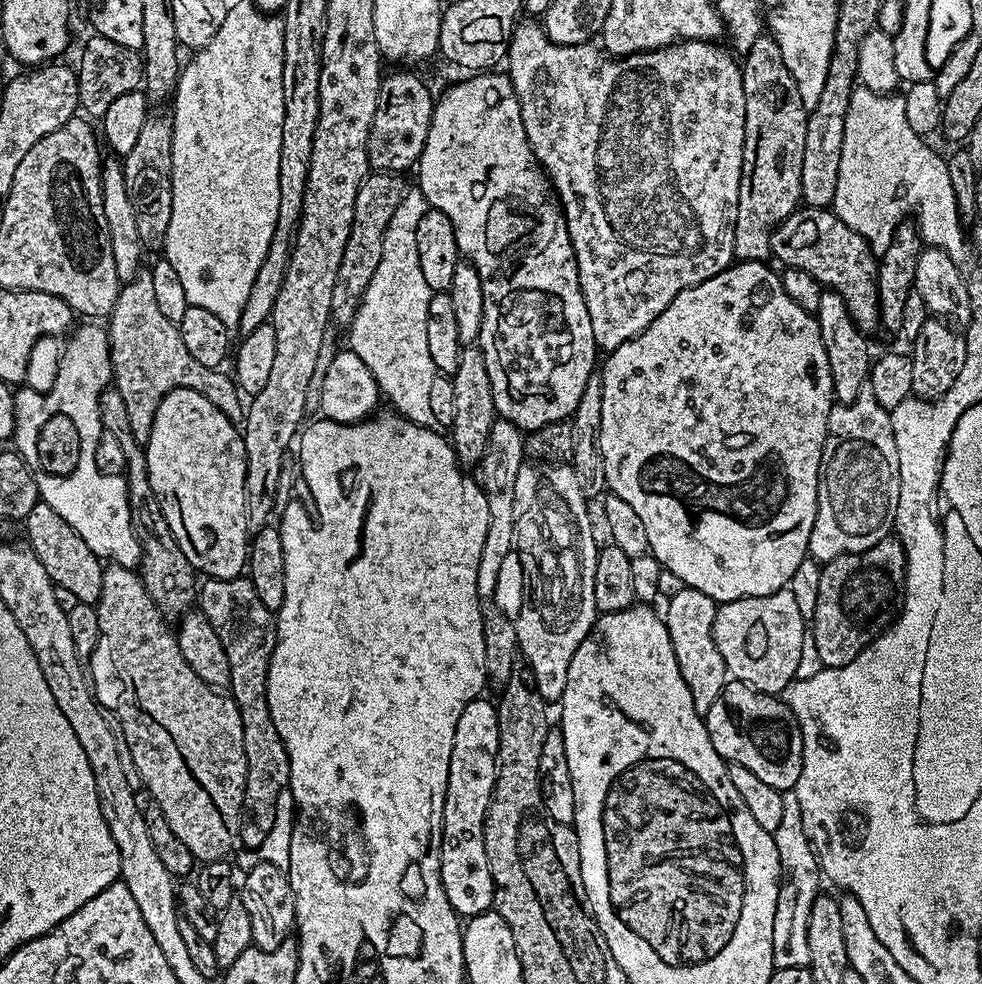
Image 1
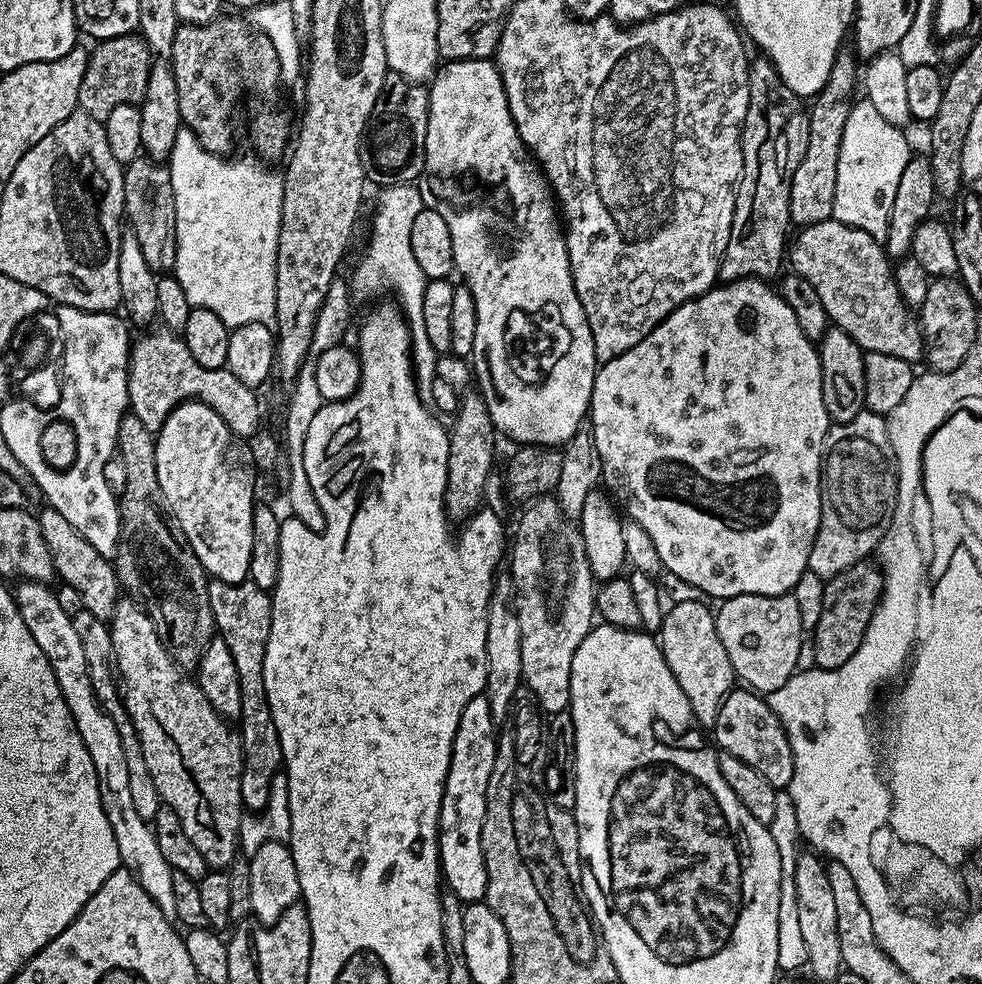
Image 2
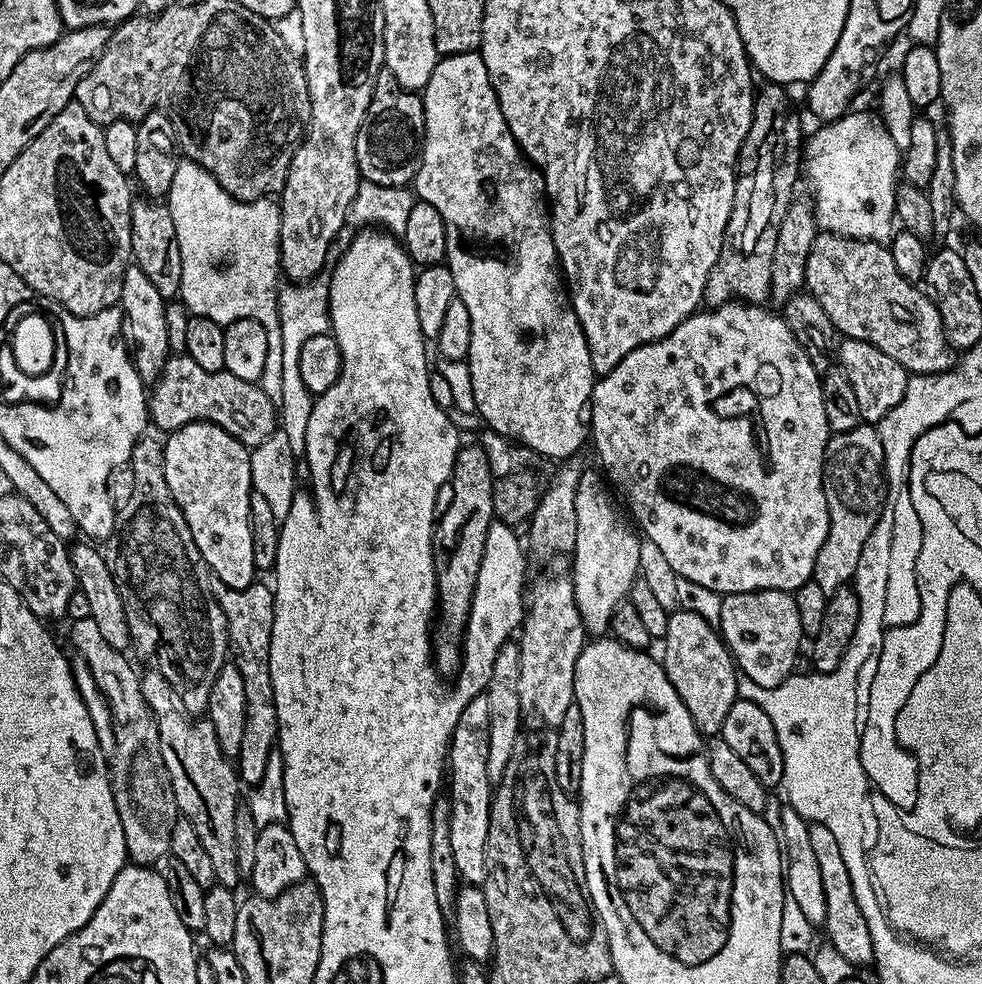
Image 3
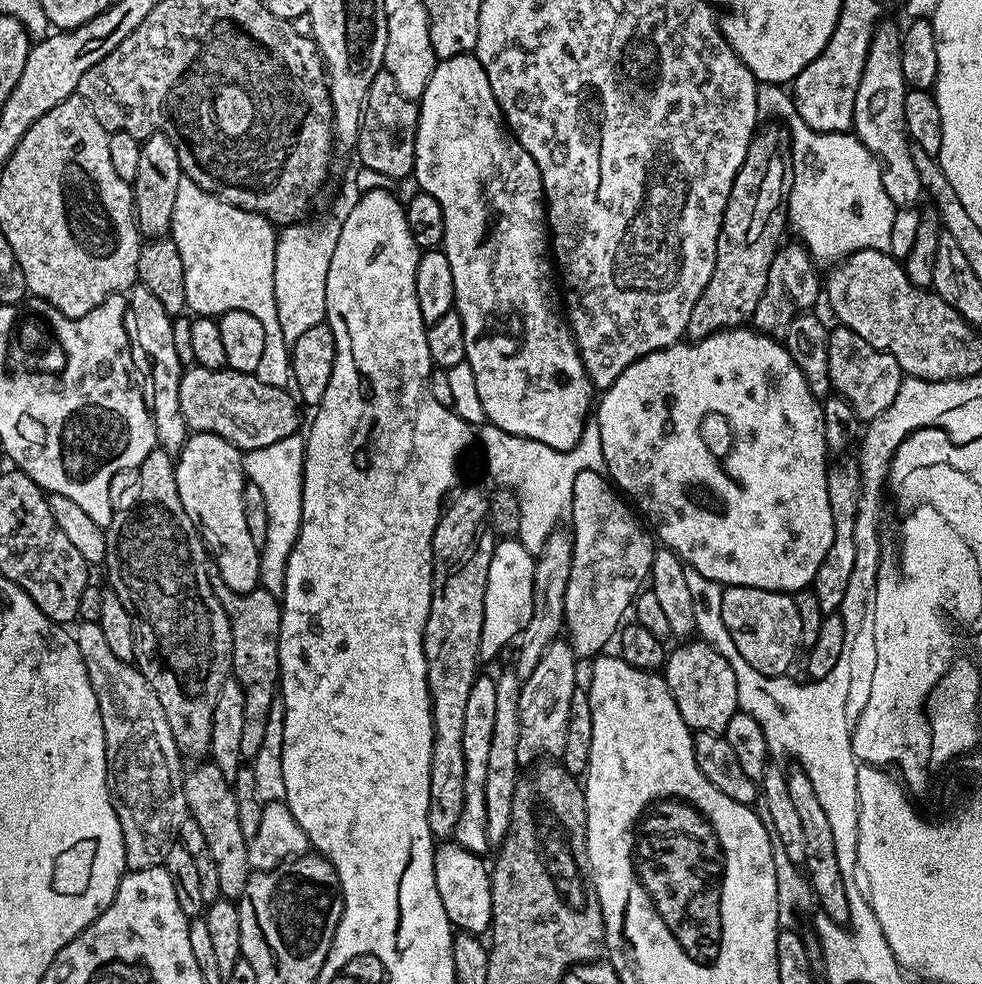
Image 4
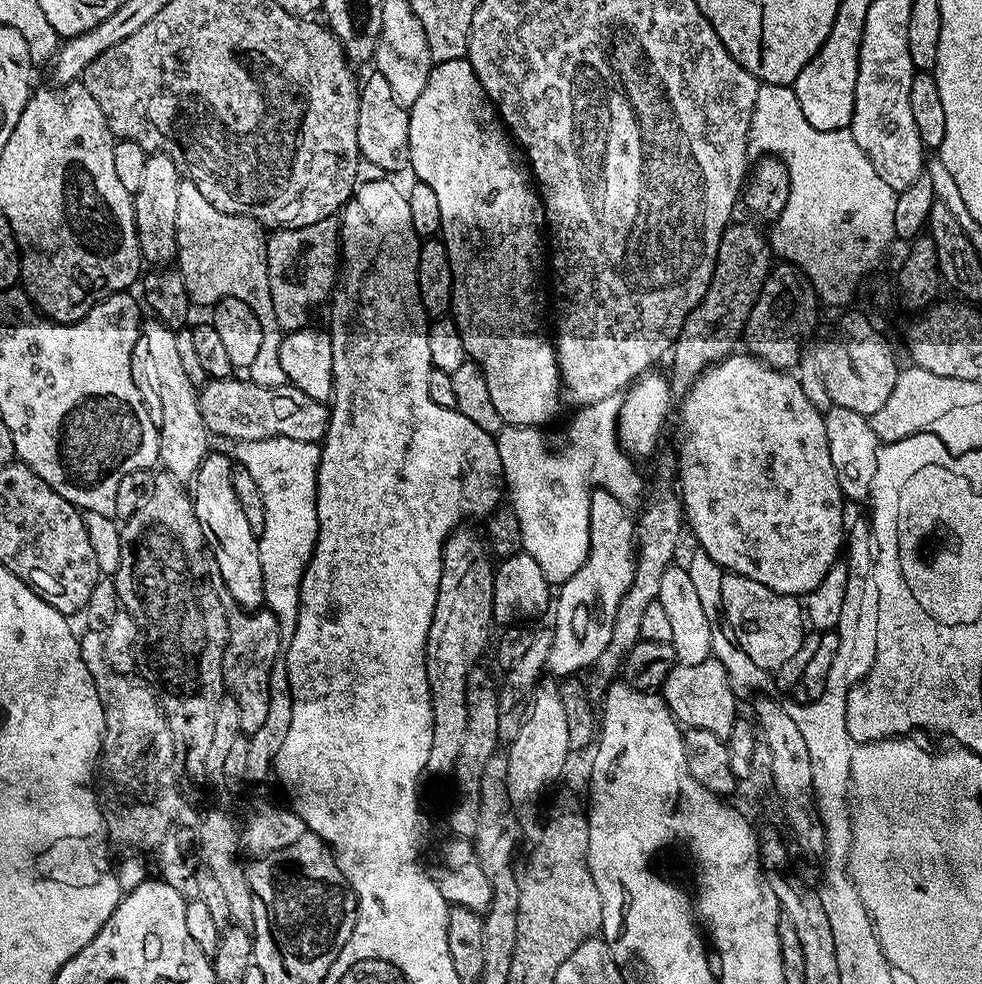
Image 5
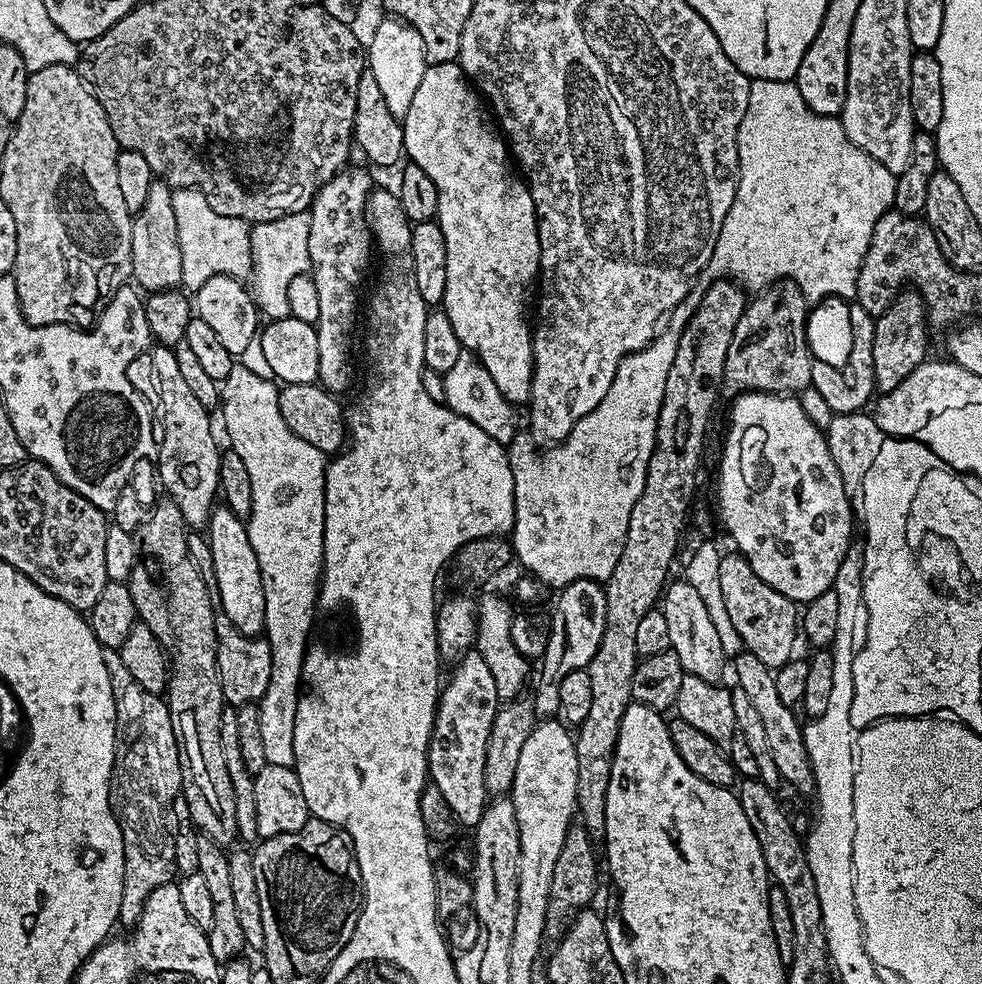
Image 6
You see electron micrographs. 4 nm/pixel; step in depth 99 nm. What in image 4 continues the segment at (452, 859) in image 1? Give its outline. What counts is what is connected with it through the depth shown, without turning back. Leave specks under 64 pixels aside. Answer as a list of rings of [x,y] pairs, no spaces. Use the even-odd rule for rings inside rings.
[[[477,675],[474,686],[470,686],[470,699],[466,702],[466,722],[462,729],[462,754],[466,760],[466,806],[462,806],[462,815],[459,818],[455,843],[461,844],[467,852],[484,854],[490,848],[488,835],[486,834],[486,766],[490,755],[490,738],[494,734],[494,714],[497,707],[496,682],[490,675]]]

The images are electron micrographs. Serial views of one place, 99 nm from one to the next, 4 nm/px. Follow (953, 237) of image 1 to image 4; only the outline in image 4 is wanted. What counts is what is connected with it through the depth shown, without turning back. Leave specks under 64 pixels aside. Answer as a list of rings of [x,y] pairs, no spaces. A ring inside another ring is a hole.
[[[789,111],[786,121],[792,136],[792,189],[788,199],[788,224],[797,232],[799,243],[817,262],[839,262],[858,250],[888,251],[894,205],[882,186],[882,165],[871,150],[851,131],[815,132],[796,111]]]

